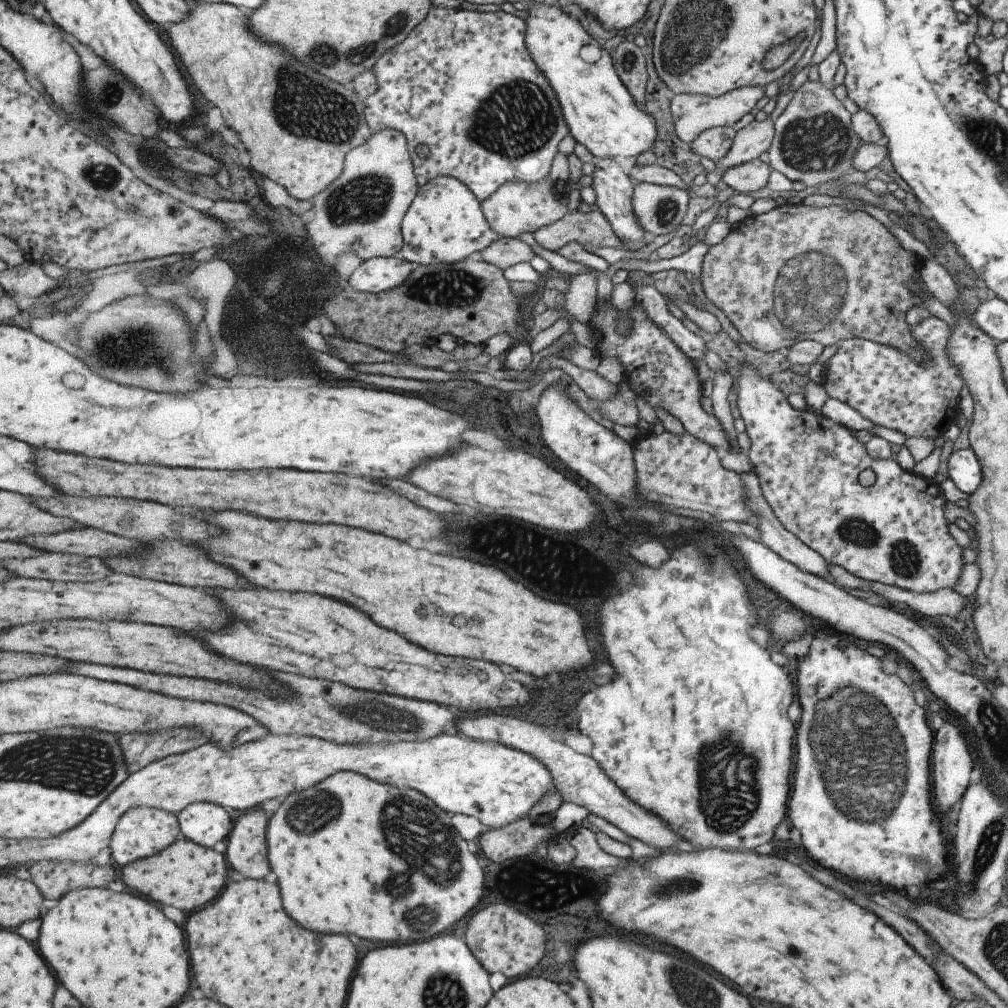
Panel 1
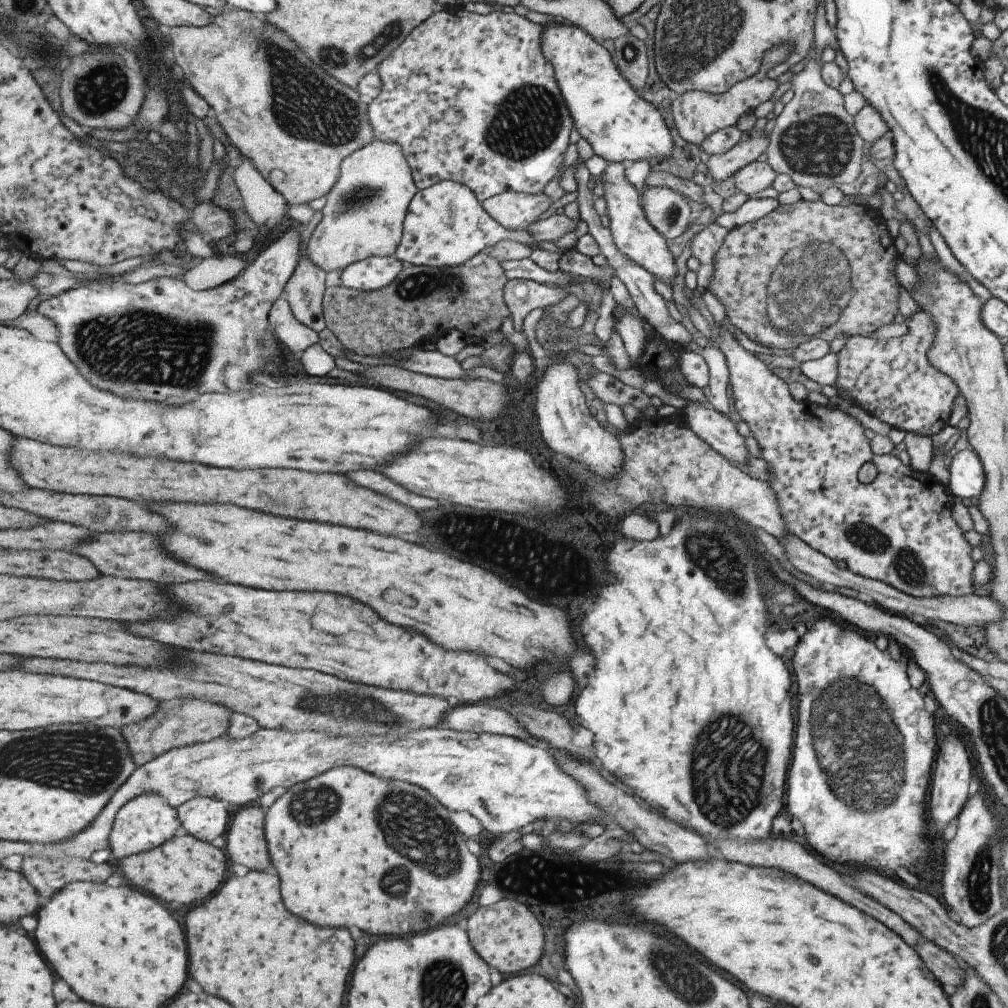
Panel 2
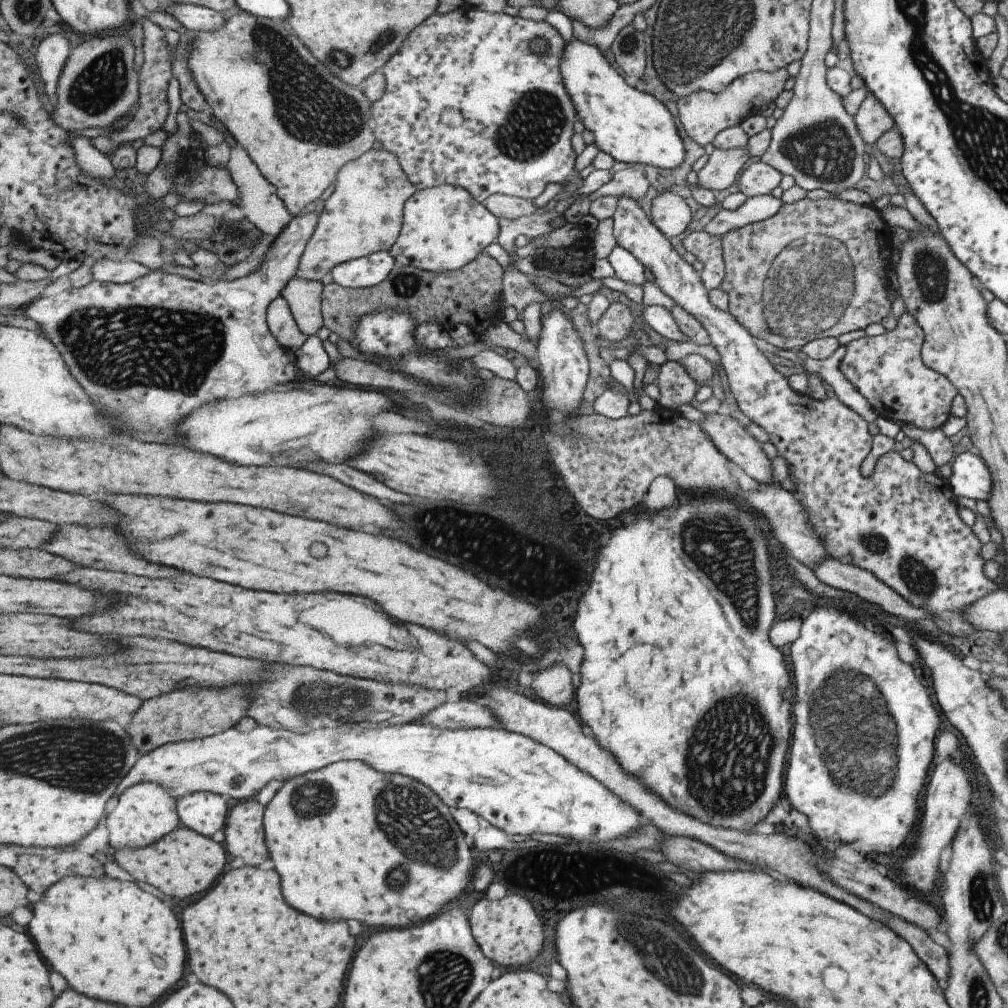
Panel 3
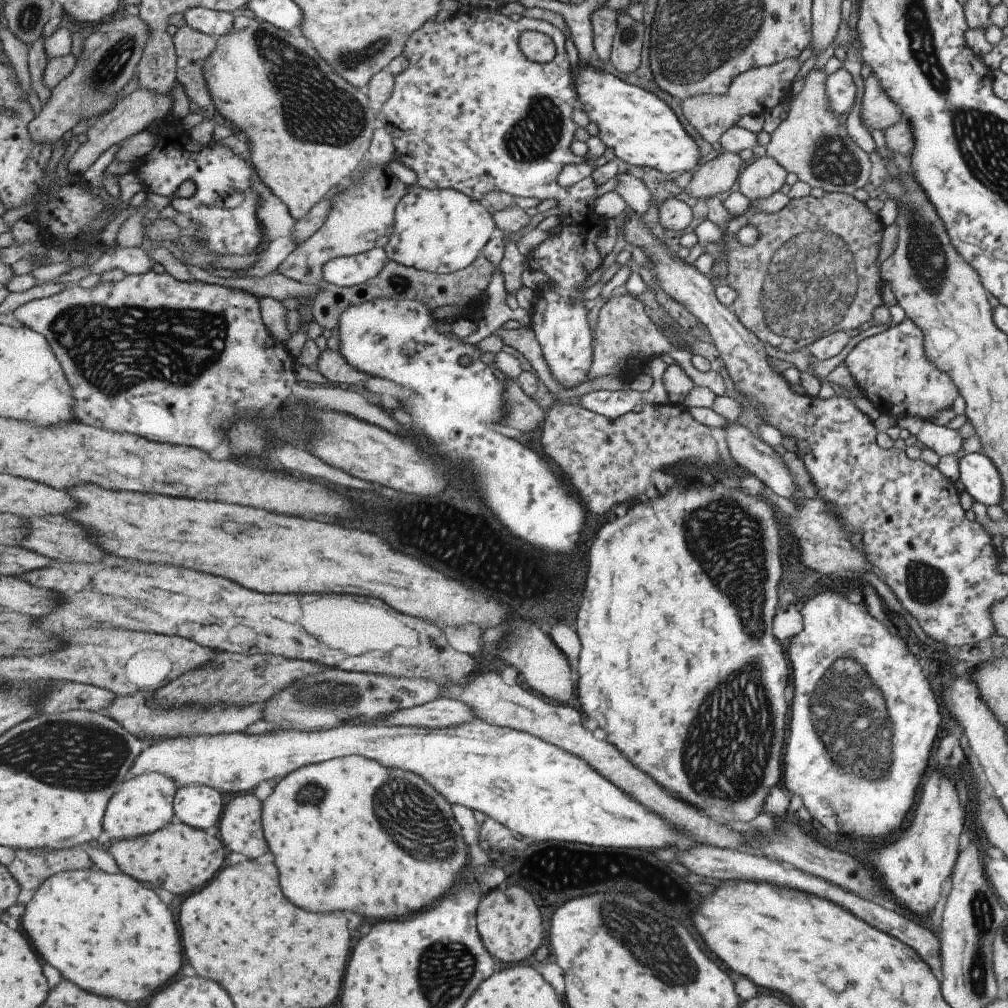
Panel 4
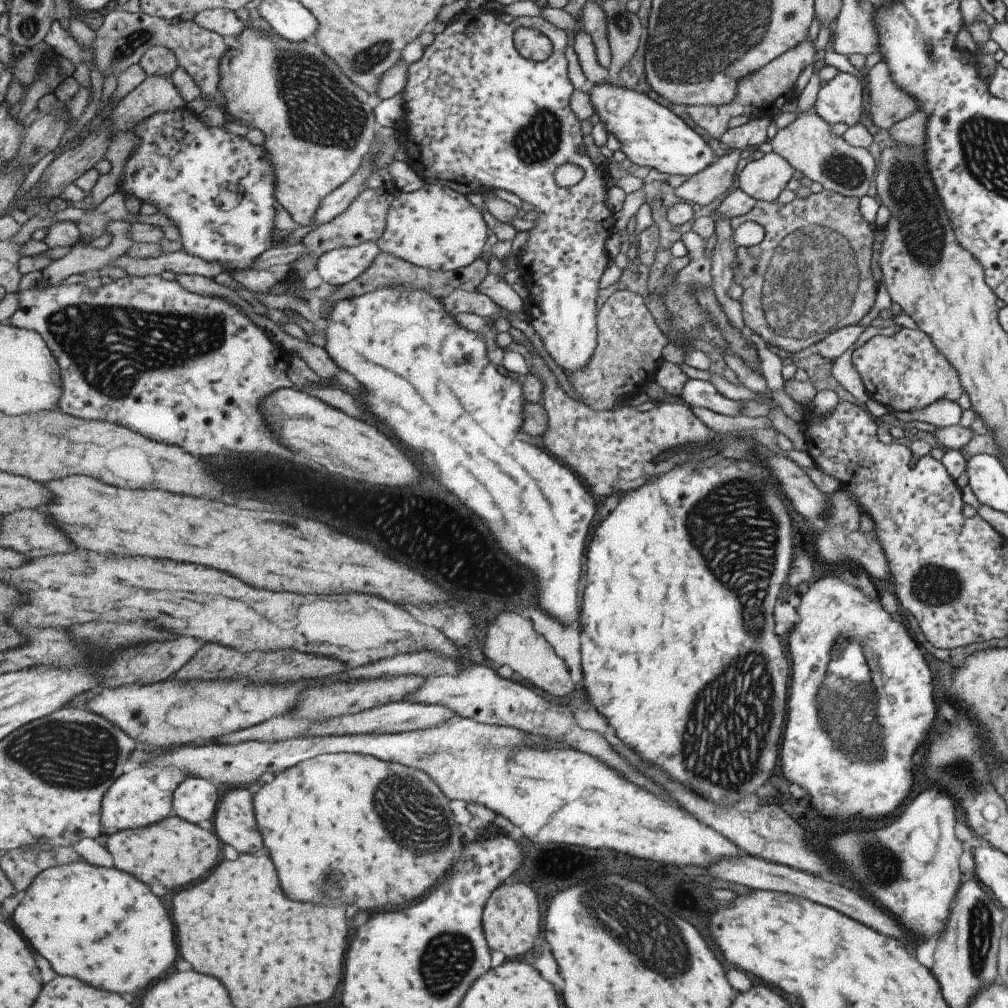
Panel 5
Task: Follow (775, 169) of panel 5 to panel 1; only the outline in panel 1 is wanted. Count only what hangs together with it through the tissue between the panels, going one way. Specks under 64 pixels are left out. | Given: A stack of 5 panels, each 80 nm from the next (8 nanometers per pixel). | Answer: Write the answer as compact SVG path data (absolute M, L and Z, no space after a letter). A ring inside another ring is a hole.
M754 158L737 166L726 168L719 173L720 180L729 188L741 194L749 194L749 192L755 192L765 186L769 172L770 166L768 164Z

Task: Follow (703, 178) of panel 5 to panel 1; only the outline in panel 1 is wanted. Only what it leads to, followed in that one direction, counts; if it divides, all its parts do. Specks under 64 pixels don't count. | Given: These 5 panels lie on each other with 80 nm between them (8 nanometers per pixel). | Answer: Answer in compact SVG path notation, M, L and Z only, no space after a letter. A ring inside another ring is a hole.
M760 115L735 133L731 146L715 162L715 171L723 172L726 168L753 160L765 152L774 135L774 122L769 116Z

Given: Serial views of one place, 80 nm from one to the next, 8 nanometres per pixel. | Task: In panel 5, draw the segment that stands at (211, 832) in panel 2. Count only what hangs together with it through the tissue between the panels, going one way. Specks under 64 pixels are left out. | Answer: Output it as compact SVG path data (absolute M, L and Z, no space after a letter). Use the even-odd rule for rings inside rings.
M189 777L177 788L173 797L173 815L192 824L207 822L215 816L219 804L219 790L214 782Z

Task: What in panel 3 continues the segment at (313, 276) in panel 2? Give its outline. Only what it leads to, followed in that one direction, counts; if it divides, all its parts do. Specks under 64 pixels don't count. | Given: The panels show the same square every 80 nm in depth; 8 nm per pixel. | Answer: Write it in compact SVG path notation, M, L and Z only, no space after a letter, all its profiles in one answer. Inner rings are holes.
M296 275L281 294L287 299L297 324L309 336L319 334L319 330L326 326L322 311L323 293L323 282Z

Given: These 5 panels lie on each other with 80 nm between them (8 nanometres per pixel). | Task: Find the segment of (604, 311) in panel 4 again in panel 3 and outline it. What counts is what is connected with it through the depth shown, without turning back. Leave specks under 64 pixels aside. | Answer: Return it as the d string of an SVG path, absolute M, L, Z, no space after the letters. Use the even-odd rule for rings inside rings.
M621 301L609 303L594 329L603 340L608 340L613 345L623 340L630 329L637 325L635 316Z

